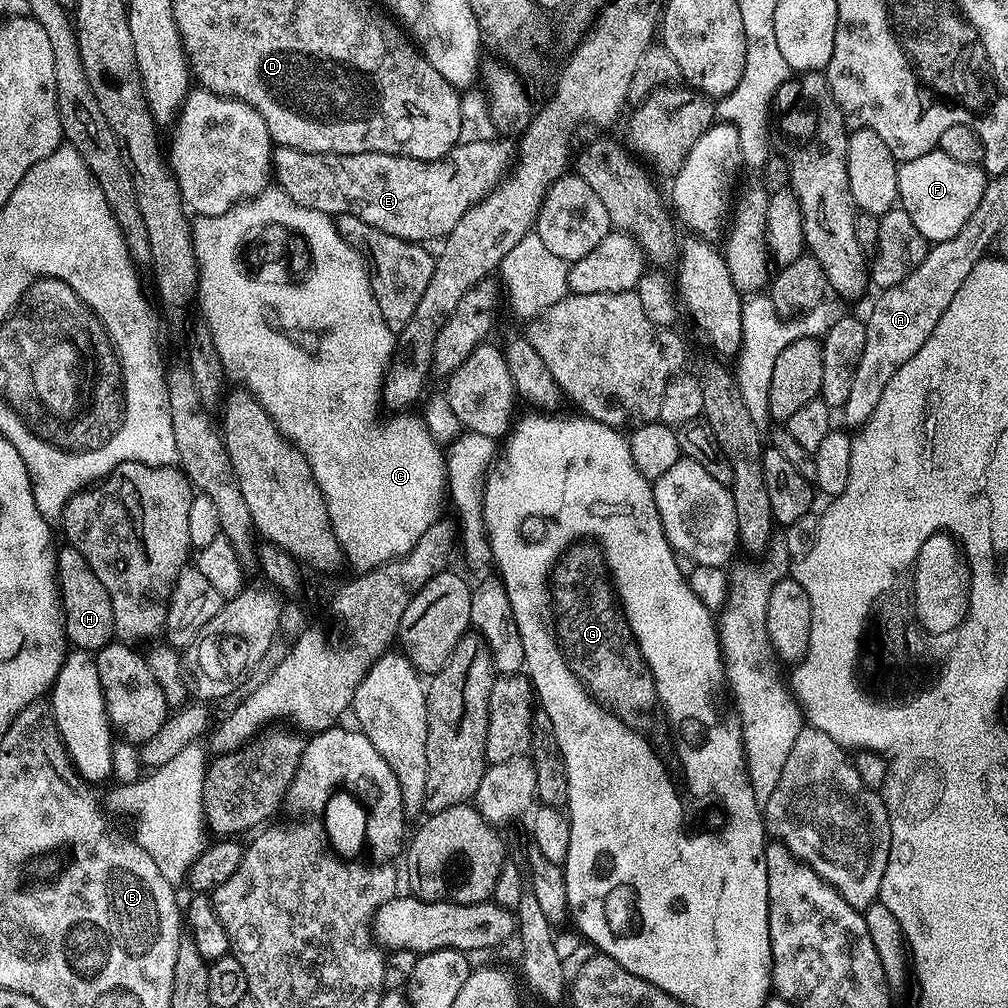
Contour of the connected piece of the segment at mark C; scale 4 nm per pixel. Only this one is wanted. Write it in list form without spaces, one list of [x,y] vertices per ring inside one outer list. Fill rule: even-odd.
[[[269,186],[260,192],[259,195],[253,197],[250,201],[245,201],[242,204],[238,204],[226,212],[226,214],[218,214],[217,216],[196,216],[194,223],[191,225],[192,231],[192,246],[196,251],[196,262],[200,265],[200,283],[198,285],[198,291],[200,291],[200,312],[204,315],[203,323],[206,325],[209,334],[214,338],[214,346],[218,350],[218,358],[222,358],[222,366],[224,367],[225,373],[229,377],[232,376],[237,380],[237,385],[243,386],[247,391],[251,392],[255,396],[257,402],[263,406],[266,410],[266,414],[270,414],[272,421],[280,427],[280,433],[291,440],[299,452],[304,455],[306,462],[310,466],[310,470],[314,474],[314,478],[318,482],[318,486],[322,490],[324,495],[324,501],[328,507],[328,520],[332,524],[334,534],[338,538],[340,543],[340,549],[344,552],[344,559],[350,565],[353,564],[356,567],[357,573],[369,572],[374,570],[378,566],[382,566],[386,562],[398,559],[399,556],[405,556],[407,552],[412,549],[413,546],[418,542],[418,538],[422,538],[422,534],[426,534],[426,530],[433,527],[437,523],[436,521],[436,502],[441,494],[445,493],[446,481],[445,481],[445,453],[442,451],[441,445],[437,444],[436,441],[432,440],[427,431],[424,429],[423,419],[417,418],[416,420],[412,414],[396,414],[391,417],[392,422],[388,422],[379,428],[378,425],[374,424],[376,418],[376,406],[377,408],[381,405],[380,398],[380,387],[384,385],[384,376],[388,372],[388,363],[392,357],[392,351],[396,345],[396,338],[394,333],[386,326],[386,320],[382,318],[382,310],[378,310],[378,298],[374,298],[374,290],[372,289],[372,277],[369,273],[367,263],[363,256],[361,256],[358,250],[354,250],[345,240],[342,238],[342,234],[338,234],[336,229],[336,222],[333,217],[328,216],[324,212],[318,210],[310,210],[306,206],[298,206],[298,202],[294,202],[294,198],[290,198],[285,194],[278,186]]]

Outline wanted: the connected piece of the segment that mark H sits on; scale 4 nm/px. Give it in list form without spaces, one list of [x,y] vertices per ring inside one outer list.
[[[71,546],[61,547],[56,554],[56,586],[60,589],[60,610],[64,614],[64,635],[68,638],[68,643],[73,649],[95,654],[107,644],[113,643],[116,636],[114,626],[114,606],[110,606],[110,594],[102,582],[98,582],[98,574],[90,570],[86,558],[78,554]]]

